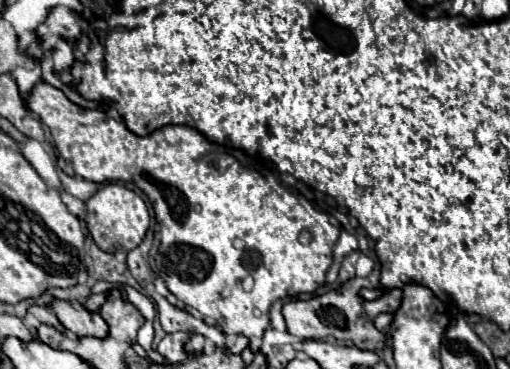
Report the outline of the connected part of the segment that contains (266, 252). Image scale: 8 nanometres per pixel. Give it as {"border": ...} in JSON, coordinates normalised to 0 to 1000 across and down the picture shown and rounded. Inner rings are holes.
{"border":[[[90,220],[63,236],[51,263],[51,290],[98,350],[106,398],[149,474],[184,496],[263,496],[282,518],[306,577],[302,664],[294,675],[302,734],[325,756],[329,783],[365,827],[373,805],[404,816],[412,827],[412,859],[424,864],[435,902],[482,908],[494,957],[510,951],[514,908],[525,892],[525,843],[541,810],[616,794],[635,767],[667,621],[647,610],[641,577],[625,572],[612,547],[561,507],[522,453],[502,455],[502,447],[484,442],[498,439],[500,428],[457,398],[420,393],[396,371],[396,360],[365,339],[329,339],[286,371],[271,371],[239,328],[224,328],[188,295],[153,290],[118,241]],[[596,626],[608,637],[604,659],[588,653],[588,631]],[[482,745],[498,756],[490,794],[475,783],[475,756]]]}

